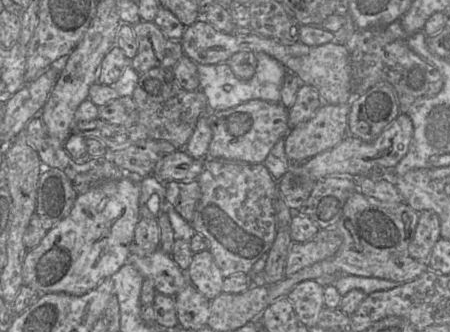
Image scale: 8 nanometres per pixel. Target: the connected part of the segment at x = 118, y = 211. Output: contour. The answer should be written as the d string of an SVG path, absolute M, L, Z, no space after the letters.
M127 175L119 180L106 181L78 195L70 213L48 230L35 248L28 250L22 268L23 284L43 294L66 293L80 296L96 288L105 278L112 277L127 262L135 228L141 219L139 179Z

